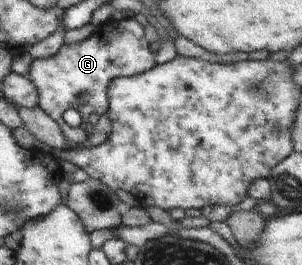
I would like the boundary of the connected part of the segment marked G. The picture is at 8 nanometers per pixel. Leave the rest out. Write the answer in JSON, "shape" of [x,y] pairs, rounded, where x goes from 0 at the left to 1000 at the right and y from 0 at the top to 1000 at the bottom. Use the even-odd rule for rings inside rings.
{"shape":[[[444,64],[397,79],[364,72],[325,98],[281,151],[212,162],[179,208],[106,223],[93,291],[129,355],[123,396],[185,457],[232,543],[272,543],[291,513],[281,494],[291,438],[305,423],[334,434],[358,415],[358,321],[391,291],[440,291],[493,268],[513,245],[513,204],[493,170],[474,102]],[[278,347],[291,347],[298,370],[265,389],[258,355]],[[228,408],[248,408],[268,430],[272,460],[258,479],[232,479],[205,445]]]}

